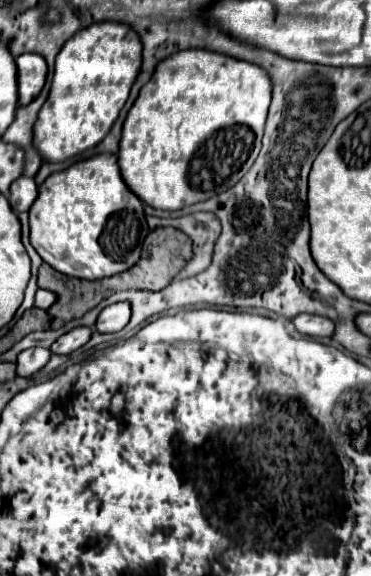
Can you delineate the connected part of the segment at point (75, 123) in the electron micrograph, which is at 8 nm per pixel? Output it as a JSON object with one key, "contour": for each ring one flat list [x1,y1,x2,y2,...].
{"contour":[[107,21,103,25,91,25,87,29,81,29,77,35,73,35,57,55,49,97,43,103,39,117,33,125,33,147,37,149,41,159,45,163,63,163,69,157,75,157,101,143,109,133,111,125,115,123,115,119,119,117,119,111,123,109,129,97,139,67,141,67,141,41,137,33,127,25,121,23,115,25]]}

